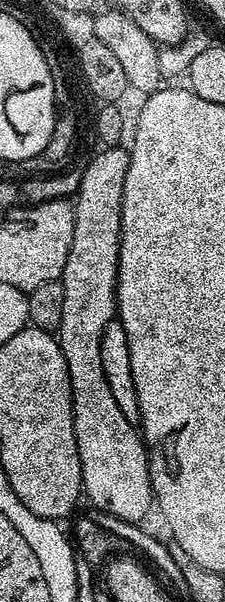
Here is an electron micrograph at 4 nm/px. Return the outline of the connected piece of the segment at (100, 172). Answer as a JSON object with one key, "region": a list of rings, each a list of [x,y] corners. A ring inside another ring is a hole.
{"region":[[[103,147],[99,151],[87,166],[82,166],[79,190],[73,194],[73,244],[69,247],[69,259],[65,259],[65,271],[61,278],[65,299],[57,340],[65,355],[65,367],[69,367],[73,431],[77,435],[77,451],[81,459],[86,500],[88,497],[100,513],[108,513],[122,521],[143,523],[146,522],[147,512],[155,505],[155,492],[147,466],[147,447],[143,444],[136,422],[125,419],[121,407],[117,407],[117,399],[113,399],[113,387],[109,387],[105,367],[101,367],[101,335],[105,335],[105,327],[109,327],[109,323],[117,317],[115,288],[121,243],[121,195],[125,191],[125,171],[129,171],[131,154],[123,147]]]}

